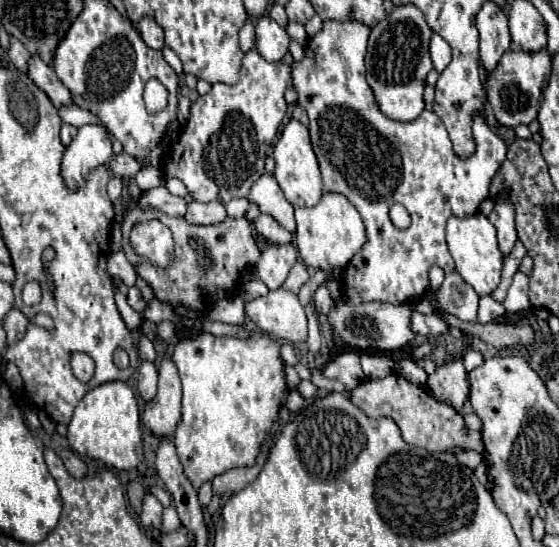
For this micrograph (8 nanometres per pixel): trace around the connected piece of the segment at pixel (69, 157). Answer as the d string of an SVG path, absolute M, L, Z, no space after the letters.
M83 125L77 137L65 149L63 155L63 179L69 189L77 189L85 183L91 169L107 165L113 155L113 143L103 125Z

